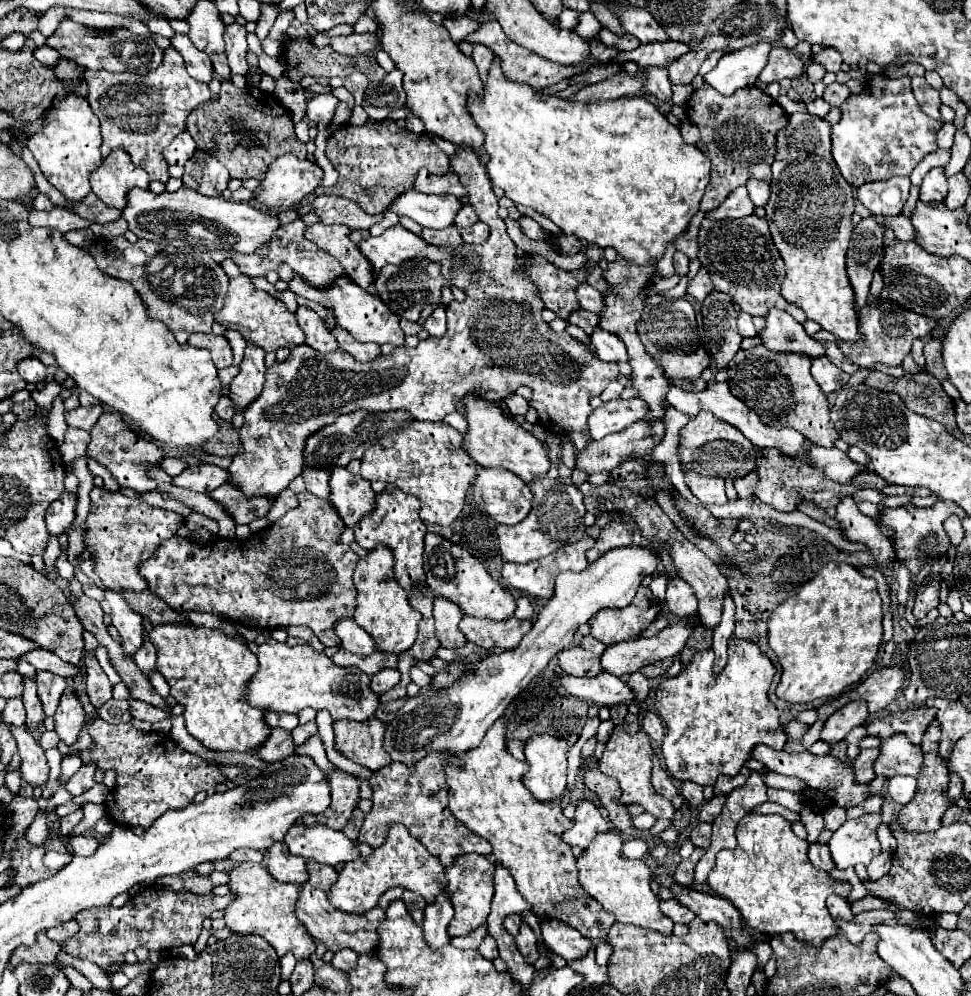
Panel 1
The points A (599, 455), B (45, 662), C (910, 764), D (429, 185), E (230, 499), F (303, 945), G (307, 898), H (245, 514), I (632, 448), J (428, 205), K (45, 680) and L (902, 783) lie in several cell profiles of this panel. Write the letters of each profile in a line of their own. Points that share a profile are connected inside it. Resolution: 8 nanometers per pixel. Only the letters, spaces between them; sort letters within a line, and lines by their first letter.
A I
B
C
D
E H
F
G
J
K
L

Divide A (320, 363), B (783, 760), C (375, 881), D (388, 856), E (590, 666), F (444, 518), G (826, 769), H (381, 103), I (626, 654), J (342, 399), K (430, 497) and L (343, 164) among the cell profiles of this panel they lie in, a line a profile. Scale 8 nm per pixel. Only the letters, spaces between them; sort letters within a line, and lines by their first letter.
A J
B G
C D
E
F K
H
I
L

